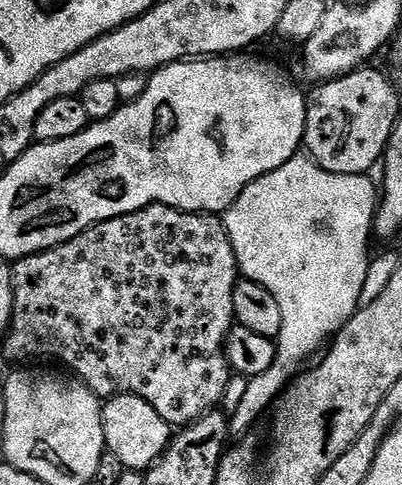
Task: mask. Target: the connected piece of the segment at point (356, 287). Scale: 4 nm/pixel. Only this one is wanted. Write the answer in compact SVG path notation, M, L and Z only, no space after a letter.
M295 155L291 161L284 163L284 167L244 187L233 207L226 210L224 220L238 260L238 272L245 280L260 283L260 287L272 291L280 306L282 324L276 339L278 354L272 367L268 367L264 375L256 375L245 382L246 390L239 395L234 414L229 414L230 432L235 438L243 438L240 436L261 419L262 412L266 408L269 410L282 396L292 378L303 368L301 365L318 348L321 350L335 333L339 333L360 306L372 303L372 299L376 299L386 286L386 277L382 275L366 281L370 273L369 245L374 214L380 201L375 182L373 185L370 179L366 175L336 175L332 171L324 171L324 167L316 164L309 155Z

